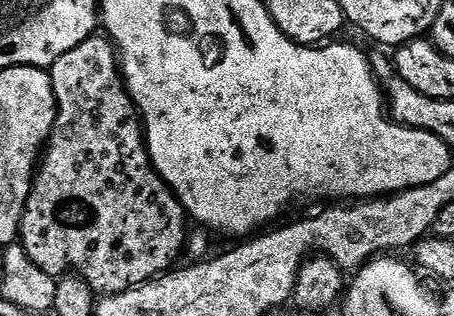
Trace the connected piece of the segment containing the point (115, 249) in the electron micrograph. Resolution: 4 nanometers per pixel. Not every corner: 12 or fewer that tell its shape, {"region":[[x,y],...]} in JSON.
{"region":[[111,39],[52,62],[18,243],[97,296],[165,274],[189,220]]}

